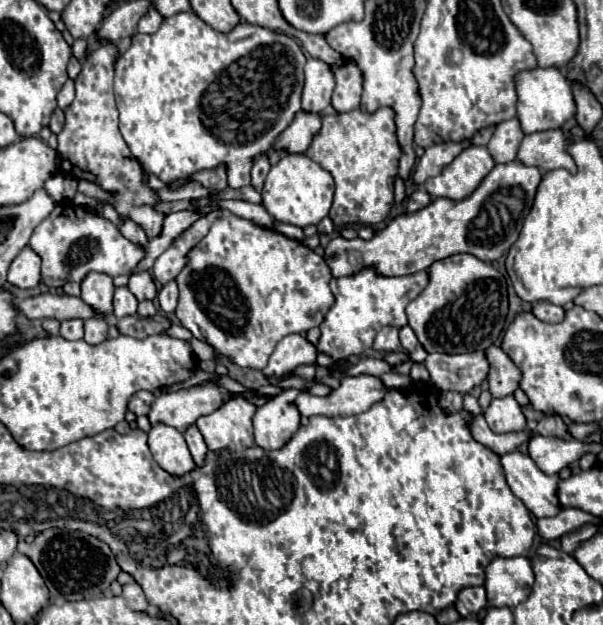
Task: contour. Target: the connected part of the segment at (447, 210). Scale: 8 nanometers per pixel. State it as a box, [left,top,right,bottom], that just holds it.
[323,159,541,277]

